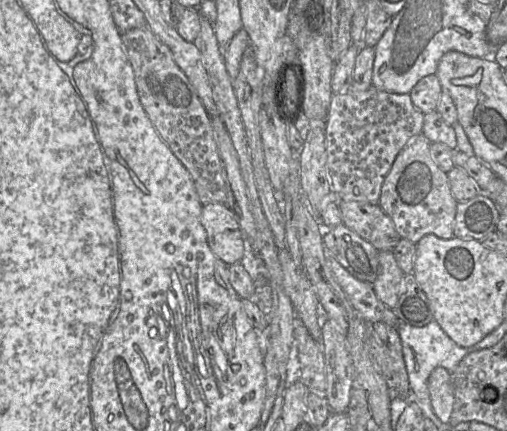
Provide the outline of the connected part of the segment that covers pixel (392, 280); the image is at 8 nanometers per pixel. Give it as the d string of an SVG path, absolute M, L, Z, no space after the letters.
M392 250L379 251L378 263L378 276L372 284L373 290L386 307L394 310L401 296L404 274Z

